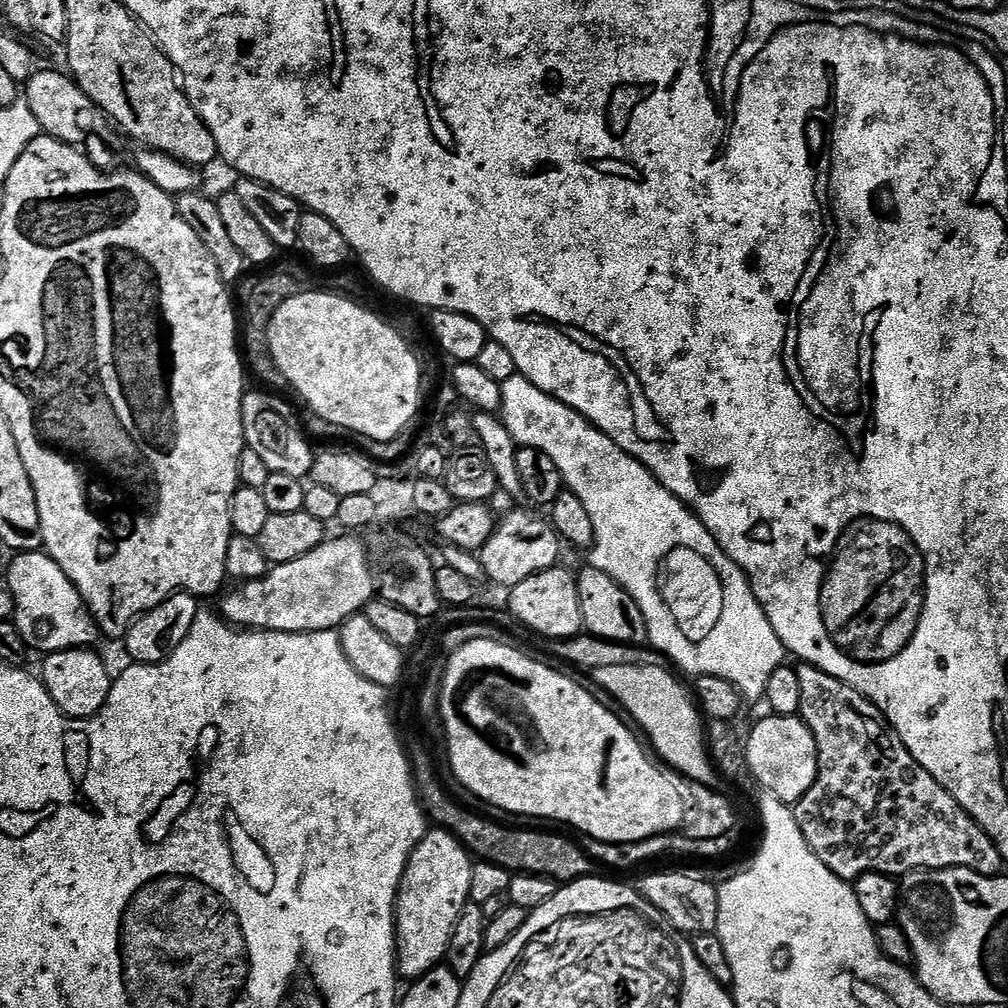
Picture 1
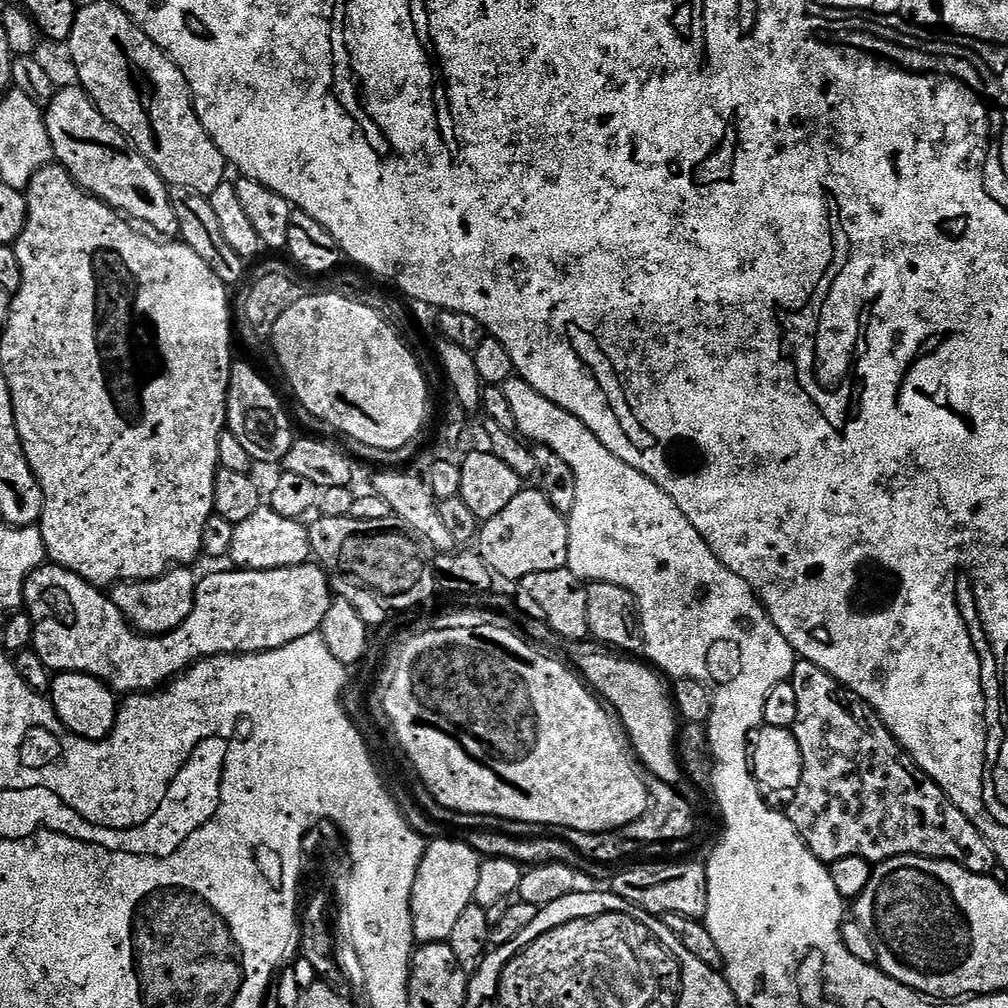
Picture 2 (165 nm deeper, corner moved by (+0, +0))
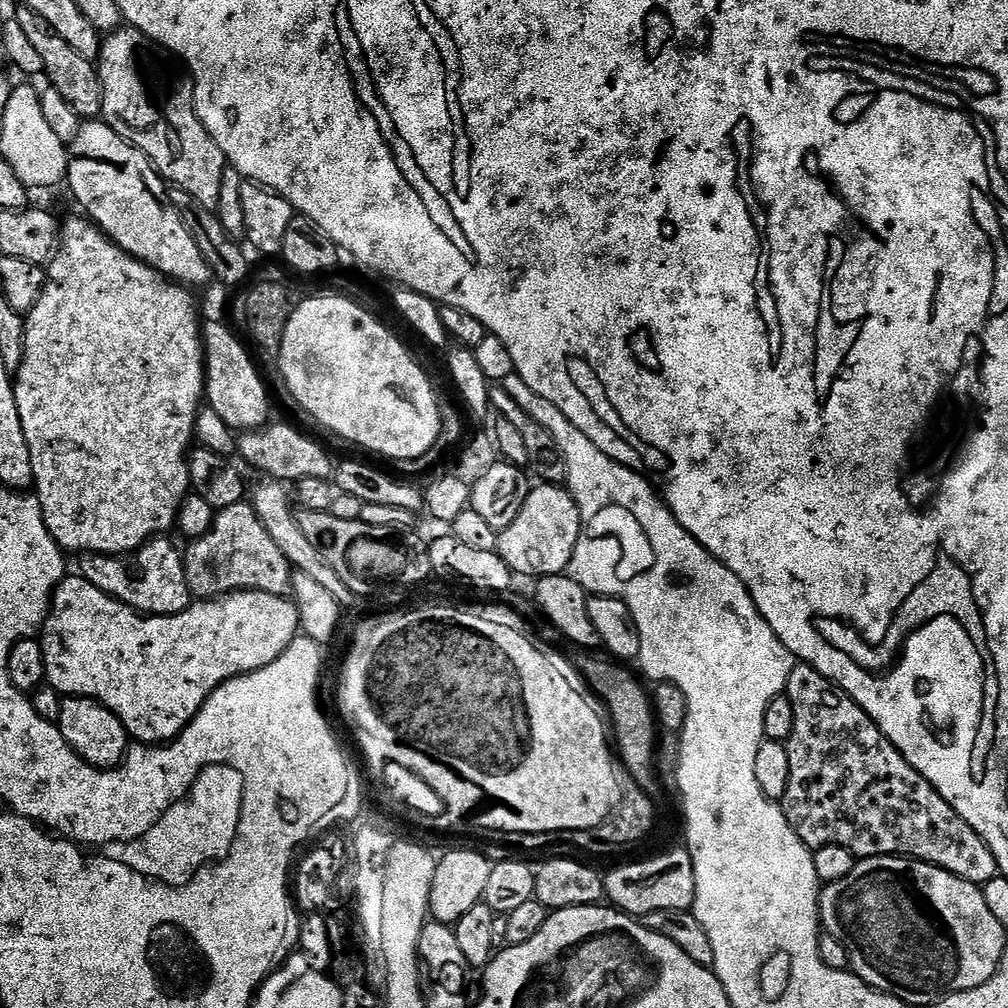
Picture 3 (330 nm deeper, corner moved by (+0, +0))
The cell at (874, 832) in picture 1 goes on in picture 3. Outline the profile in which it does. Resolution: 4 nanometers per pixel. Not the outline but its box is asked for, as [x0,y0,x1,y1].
[782,662,998,886]

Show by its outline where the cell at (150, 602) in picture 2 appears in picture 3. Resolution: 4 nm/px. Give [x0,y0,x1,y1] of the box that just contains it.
[78,538,190,616]

